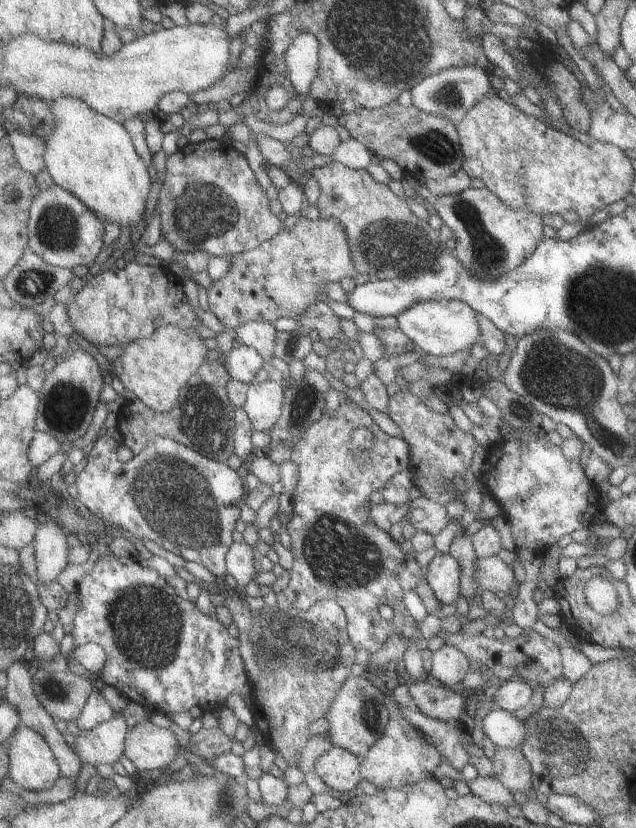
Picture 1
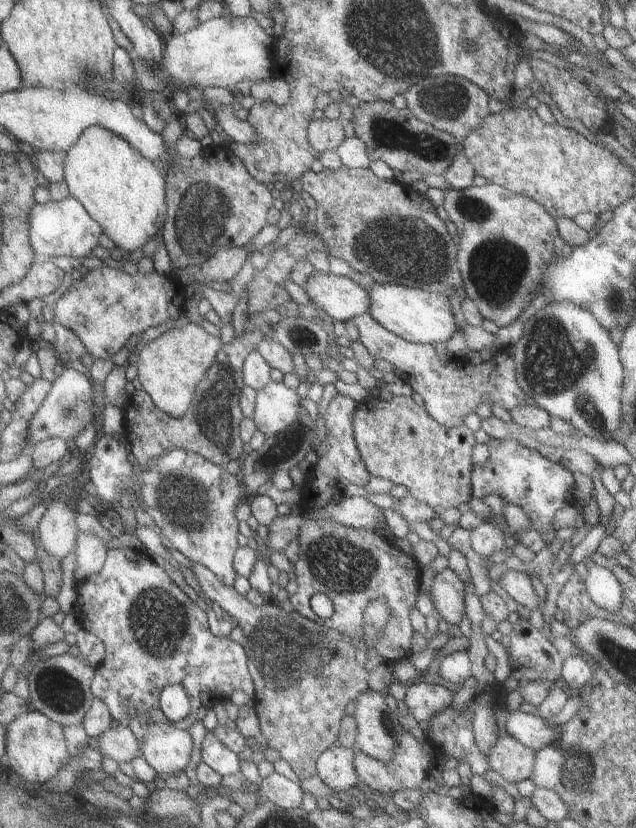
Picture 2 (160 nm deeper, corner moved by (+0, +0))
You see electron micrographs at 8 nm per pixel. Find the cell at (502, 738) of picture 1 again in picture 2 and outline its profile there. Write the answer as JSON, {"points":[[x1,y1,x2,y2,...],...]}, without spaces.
{"points":[[518,710,508,712,505,730,508,735,523,743,523,746,531,747,534,751,546,747,560,737,560,732,554,725,549,725,537,715]]}

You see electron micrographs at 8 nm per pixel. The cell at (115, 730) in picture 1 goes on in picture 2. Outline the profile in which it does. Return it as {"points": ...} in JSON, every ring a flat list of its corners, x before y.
{"points":[[124,721,116,728,107,729,99,738,101,756,119,762,131,762,140,756,140,742]]}

